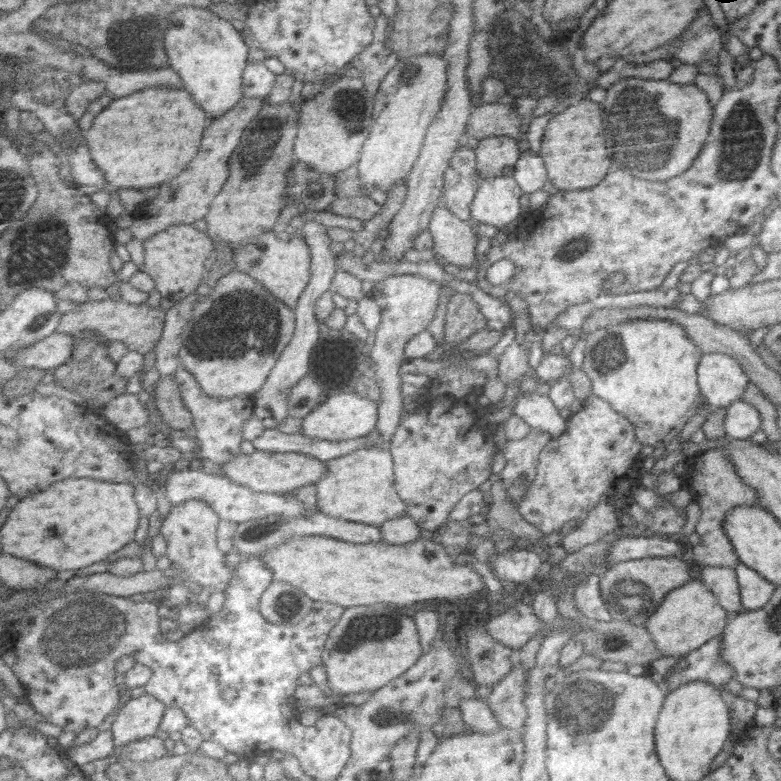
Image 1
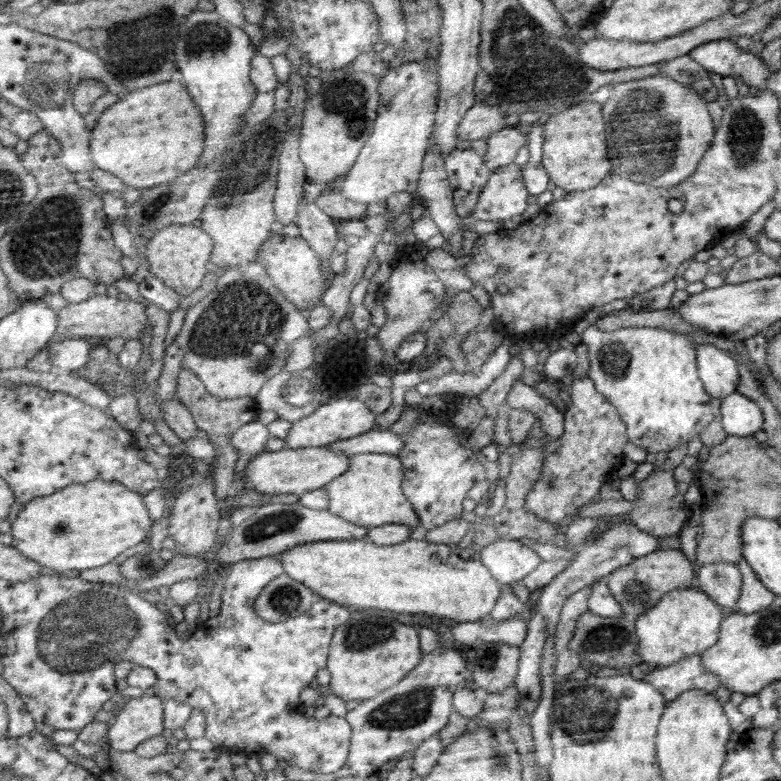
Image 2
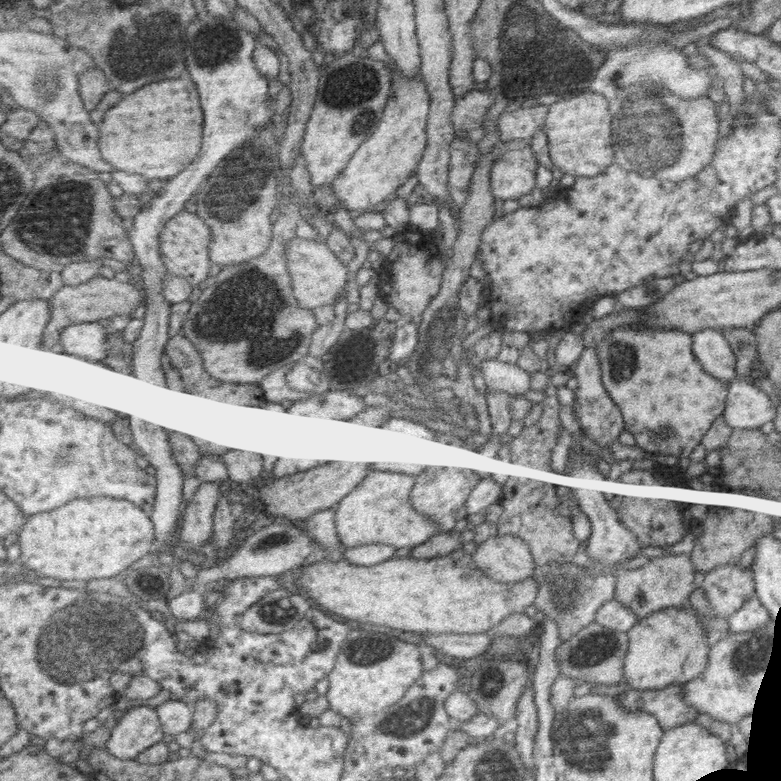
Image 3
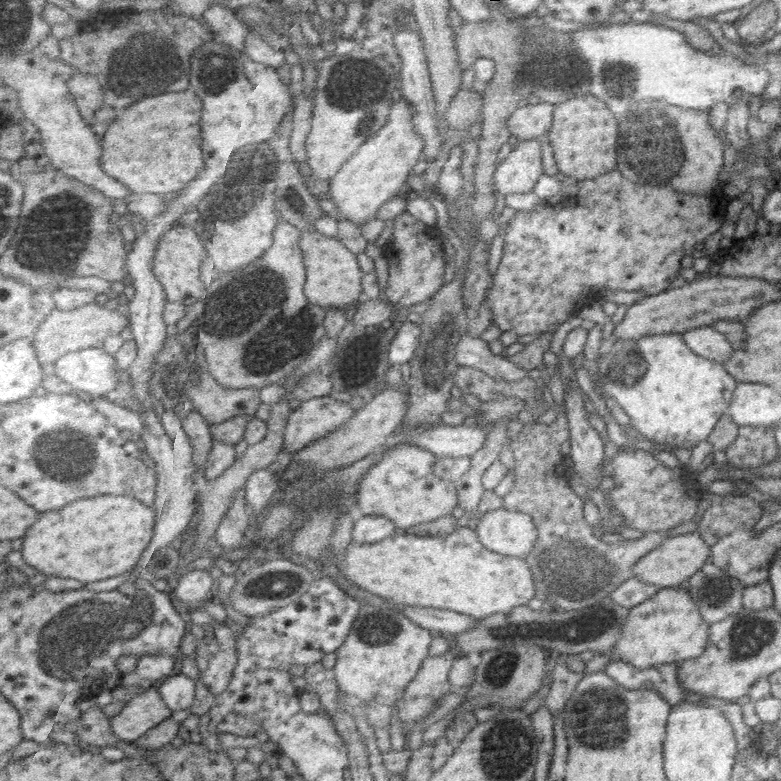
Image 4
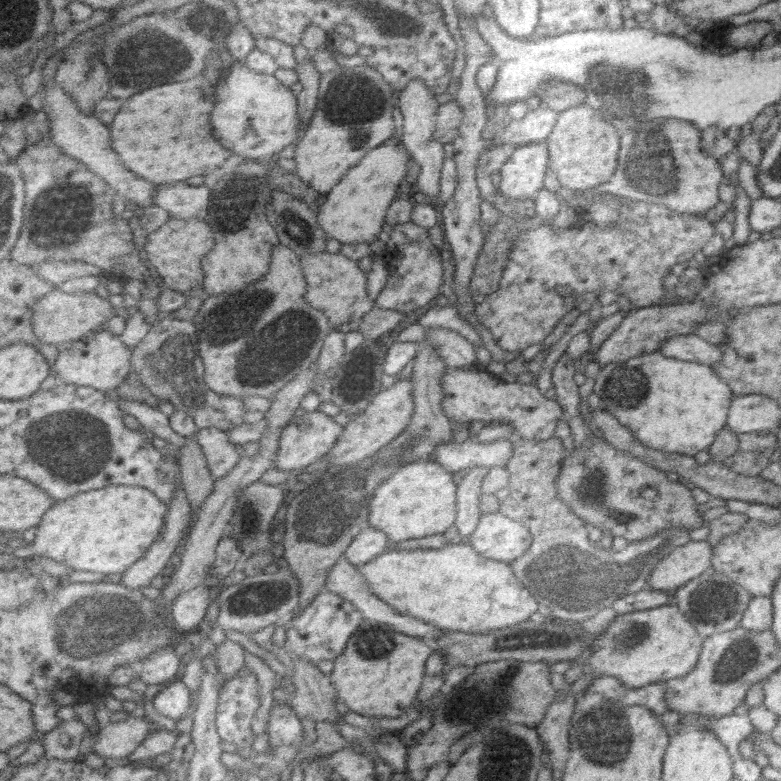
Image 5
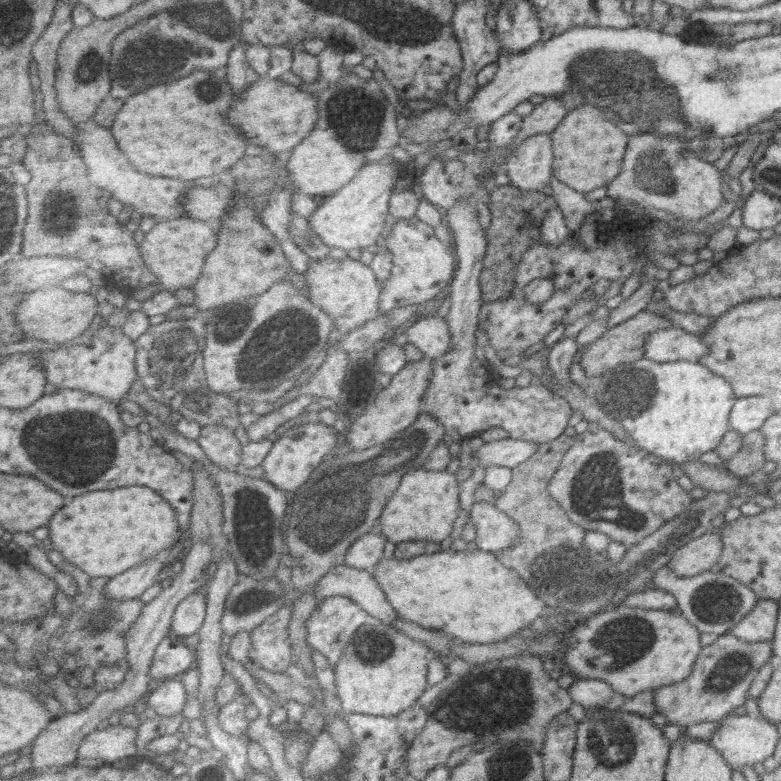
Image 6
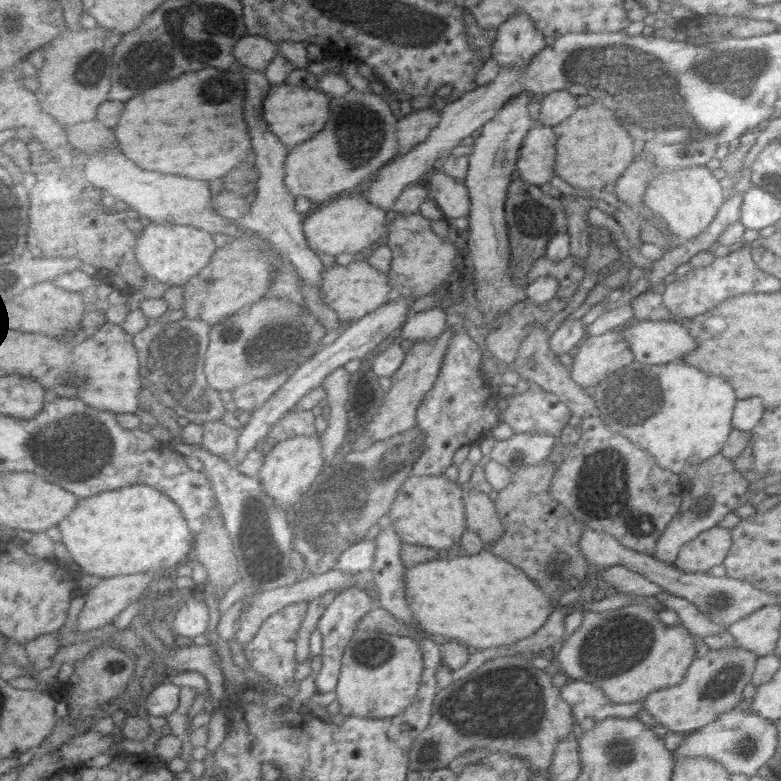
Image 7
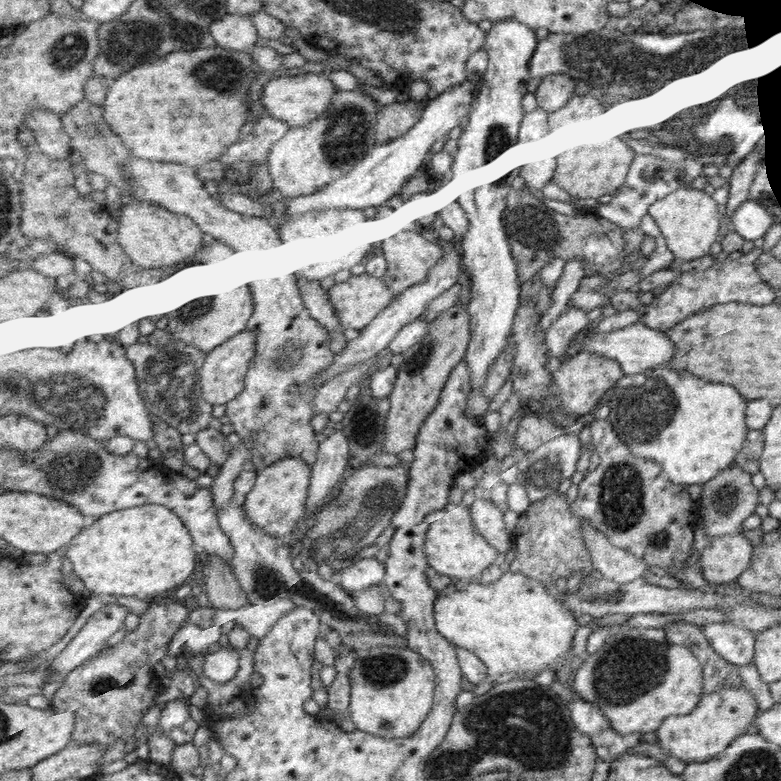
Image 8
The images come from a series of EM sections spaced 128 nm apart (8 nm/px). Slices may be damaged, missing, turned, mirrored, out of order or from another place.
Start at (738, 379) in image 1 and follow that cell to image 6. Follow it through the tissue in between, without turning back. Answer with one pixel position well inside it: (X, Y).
(670, 345)

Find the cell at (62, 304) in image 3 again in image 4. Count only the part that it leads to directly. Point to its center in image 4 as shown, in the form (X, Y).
(65, 332)

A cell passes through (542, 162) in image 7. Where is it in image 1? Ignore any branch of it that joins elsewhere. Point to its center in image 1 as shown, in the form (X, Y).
(498, 203)

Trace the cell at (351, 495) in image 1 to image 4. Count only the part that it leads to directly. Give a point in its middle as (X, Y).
(404, 487)

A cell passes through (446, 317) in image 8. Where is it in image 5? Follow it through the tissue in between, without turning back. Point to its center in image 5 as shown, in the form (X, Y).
(383, 421)

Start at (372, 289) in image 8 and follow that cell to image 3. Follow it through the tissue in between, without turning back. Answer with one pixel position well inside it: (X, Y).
(321, 278)

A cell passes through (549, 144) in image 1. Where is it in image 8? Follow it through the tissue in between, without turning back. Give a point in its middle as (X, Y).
(593, 163)

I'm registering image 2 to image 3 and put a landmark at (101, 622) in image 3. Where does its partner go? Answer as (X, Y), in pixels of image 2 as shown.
(103, 611)

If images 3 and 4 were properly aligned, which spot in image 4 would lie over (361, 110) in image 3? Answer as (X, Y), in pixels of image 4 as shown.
(363, 107)

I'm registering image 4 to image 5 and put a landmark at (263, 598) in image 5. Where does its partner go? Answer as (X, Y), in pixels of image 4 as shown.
(267, 587)

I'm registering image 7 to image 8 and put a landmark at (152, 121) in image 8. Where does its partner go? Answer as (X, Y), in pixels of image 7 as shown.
(168, 139)

